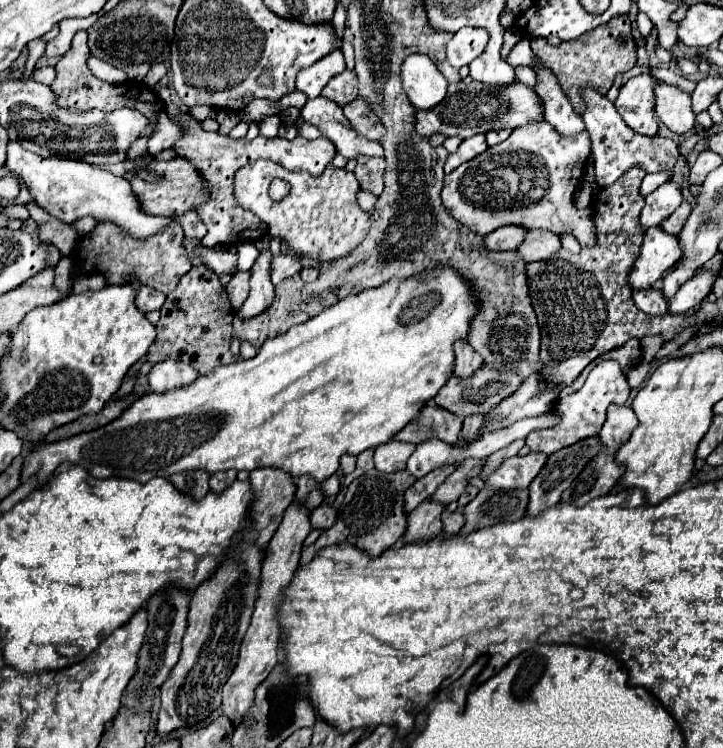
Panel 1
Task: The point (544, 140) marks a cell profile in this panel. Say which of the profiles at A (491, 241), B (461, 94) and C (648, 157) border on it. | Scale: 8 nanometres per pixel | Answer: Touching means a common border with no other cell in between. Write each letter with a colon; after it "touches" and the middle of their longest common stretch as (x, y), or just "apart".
A: touches (506, 225)
B: touches (528, 122)
C: touches (590, 141)

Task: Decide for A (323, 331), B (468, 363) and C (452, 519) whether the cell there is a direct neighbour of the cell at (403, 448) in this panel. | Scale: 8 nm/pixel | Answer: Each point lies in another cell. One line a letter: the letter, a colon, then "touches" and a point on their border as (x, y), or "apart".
A: touches (384, 443)
B: apart
C: apart

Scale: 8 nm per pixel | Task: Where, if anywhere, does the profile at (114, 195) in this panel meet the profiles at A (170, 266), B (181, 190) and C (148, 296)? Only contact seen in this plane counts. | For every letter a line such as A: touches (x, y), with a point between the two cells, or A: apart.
A: touches (134, 237)
B: touches (142, 203)
C: apart

